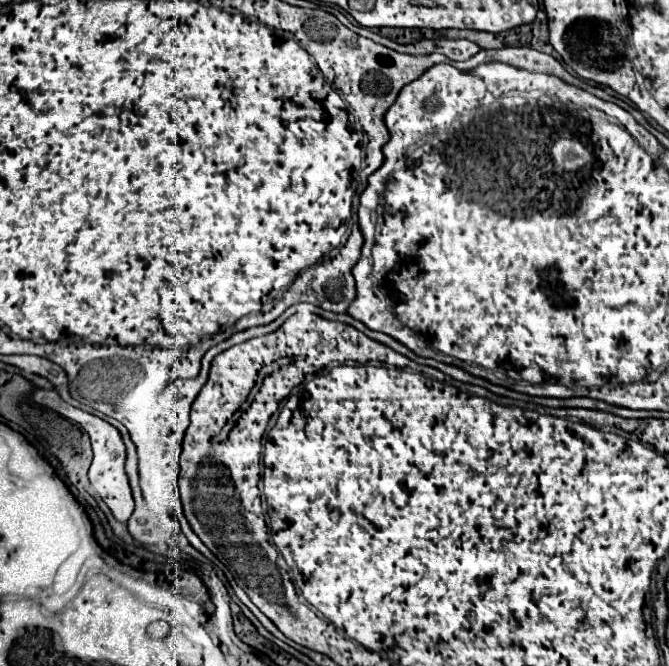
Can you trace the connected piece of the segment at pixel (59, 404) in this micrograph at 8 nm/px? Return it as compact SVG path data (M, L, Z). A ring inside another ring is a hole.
M40 389L36 393L36 401L40 405L44 405L44 407L52 407L56 413L64 415L66 419L76 421L90 435L92 449L94 449L94 459L92 459L92 465L90 465L90 471L88 471L88 479L90 479L94 491L102 497L102 501L112 511L114 519L118 519L120 523L126 523L128 517L134 511L134 501L132 501L132 493L130 493L130 485L128 485L128 475L126 475L126 469L124 469L124 463L126 463L126 447L122 443L122 437L120 437L118 429L112 427L108 421L96 417L96 415L90 415L90 413L86 413L82 409L72 407L56 391L44 391L44 389Z

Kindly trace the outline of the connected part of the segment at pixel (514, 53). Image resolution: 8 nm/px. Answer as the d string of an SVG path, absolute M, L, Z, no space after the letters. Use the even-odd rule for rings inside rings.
M502 47L502 49L482 49L478 51L474 57L462 61L462 63L456 63L458 69L474 69L478 65L484 65L484 63L492 63L492 61L500 61L500 63L508 63L512 67L518 67L518 69L526 69L526 71L538 71L538 73L548 73L548 75L556 75L560 77L562 81L566 83L572 83L576 87L582 87L586 91L590 91L592 95L600 97L600 99L606 99L606 101L612 101L616 99L616 95L610 95L606 93L602 87L596 87L596 85L590 85L588 81L580 79L580 77L572 77L552 55L546 55L546 53L540 53L540 51L534 51L534 49L528 49L528 47Z

